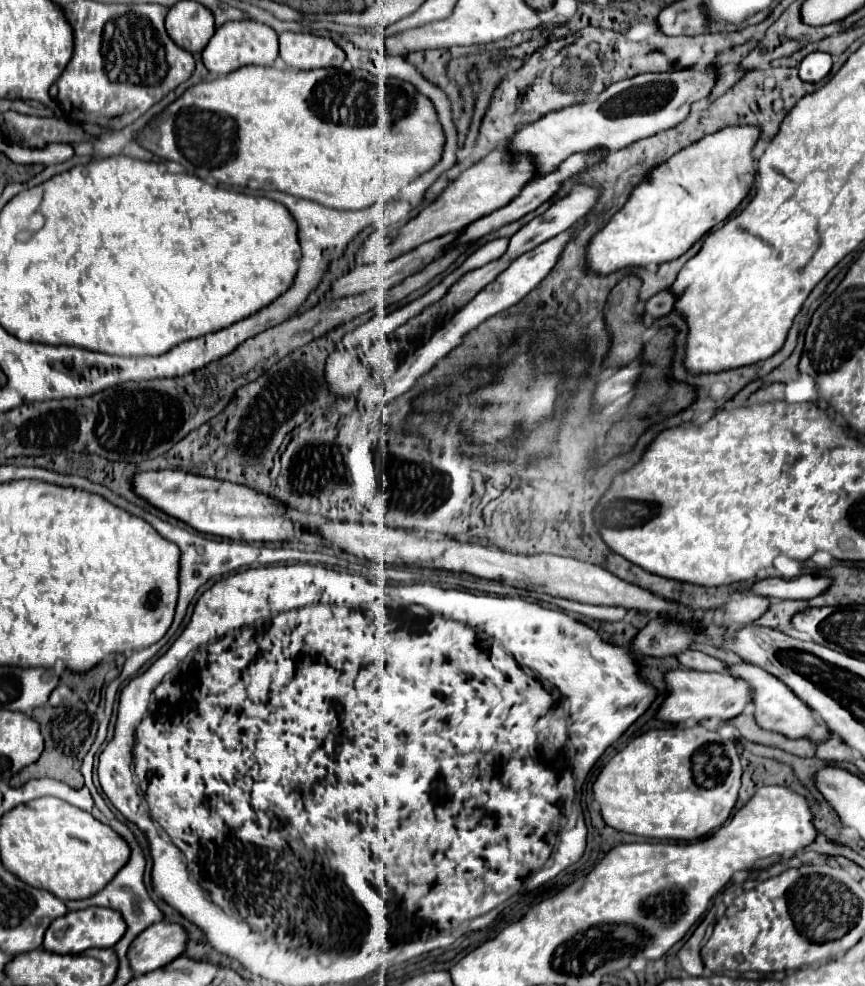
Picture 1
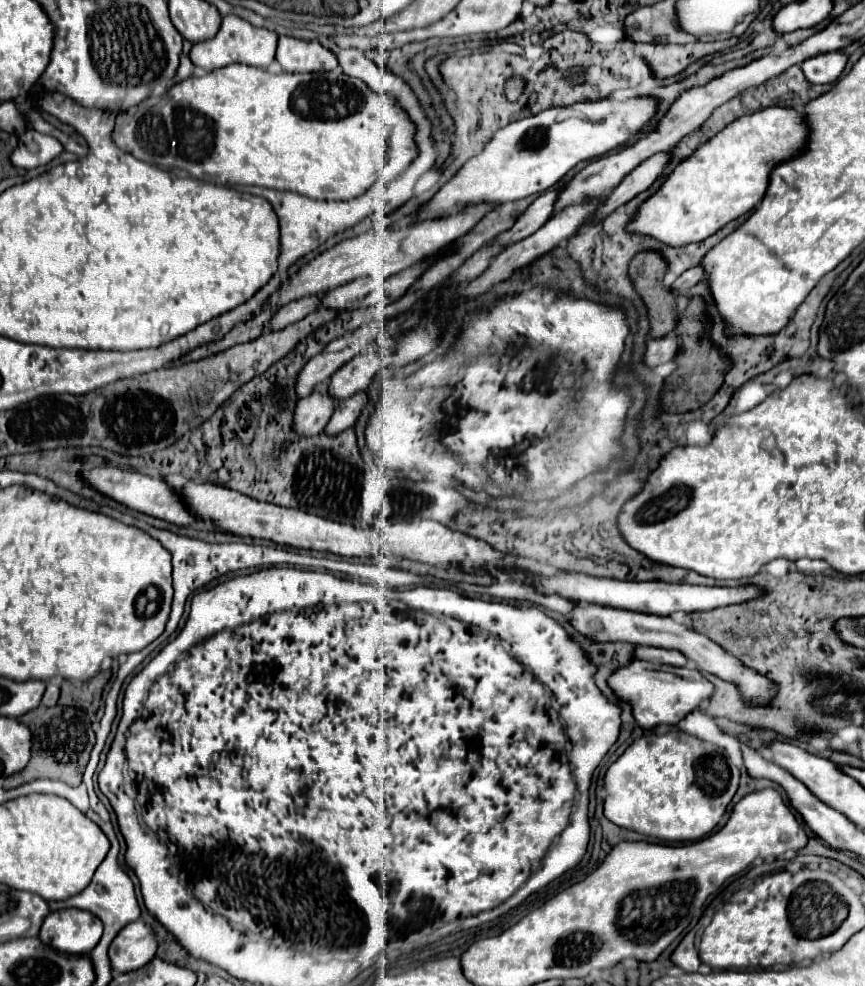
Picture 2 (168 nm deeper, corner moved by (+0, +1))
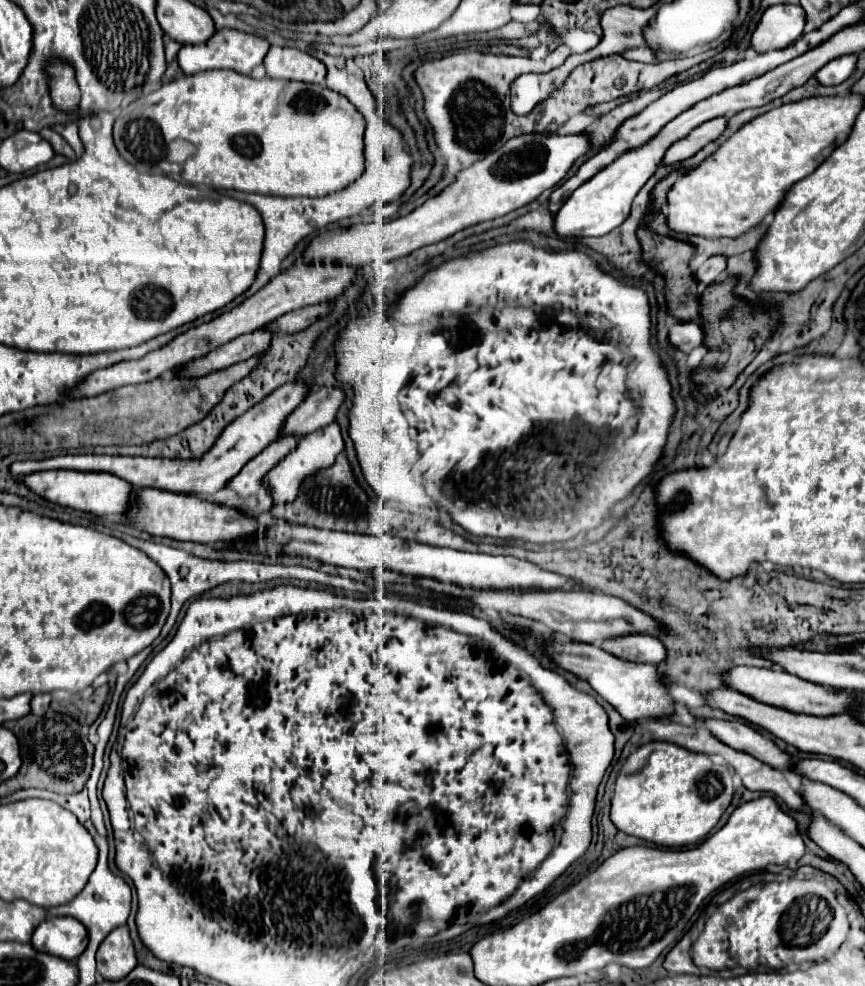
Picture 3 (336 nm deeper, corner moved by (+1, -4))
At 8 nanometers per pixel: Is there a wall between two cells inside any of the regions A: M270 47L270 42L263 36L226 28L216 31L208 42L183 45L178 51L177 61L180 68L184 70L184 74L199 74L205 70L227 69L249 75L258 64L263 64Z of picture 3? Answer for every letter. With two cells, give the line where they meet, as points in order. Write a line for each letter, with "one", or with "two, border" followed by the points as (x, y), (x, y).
A: one

